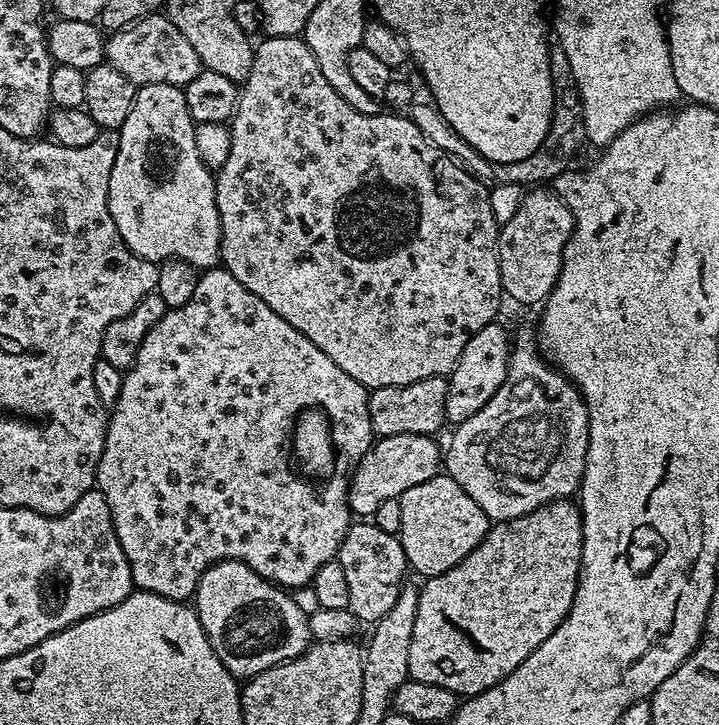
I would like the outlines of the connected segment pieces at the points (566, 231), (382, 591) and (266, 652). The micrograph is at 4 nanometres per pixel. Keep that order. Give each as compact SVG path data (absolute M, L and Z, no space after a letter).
M536 186L523 193L520 208L509 221L502 224L500 238L496 242L496 257L500 271L500 287L503 295L520 304L543 305L552 292L553 286L560 279L562 272L562 256L569 247L572 232L575 228L573 214L557 191L548 189L548 186Z
M375 522L349 523L348 532L340 543L338 559L350 590L347 610L356 616L357 621L364 623L365 620L368 626L375 624L394 606L394 602L398 602L400 589L406 583L404 575L410 572L399 535L378 530Z
M220 560L200 575L194 607L210 646L214 646L214 654L218 654L222 666L226 666L226 670L237 678L251 678L270 666L293 660L301 656L314 640L308 625L309 616L298 608L294 596L272 581L262 579L250 570L250 566L237 560Z

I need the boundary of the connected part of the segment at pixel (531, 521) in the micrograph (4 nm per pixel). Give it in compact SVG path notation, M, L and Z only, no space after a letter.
M568 498L552 500L541 508L535 508L530 514L522 514L513 520L493 523L489 527L488 533L482 538L482 542L478 546L474 546L474 550L470 554L466 554L466 558L462 558L462 562L458 562L458 566L450 566L450 570L446 570L442 574L429 576L419 585L418 618L414 618L414 638L410 642L409 677L418 682L442 686L446 690L455 692L460 698L477 696L479 692L484 692L505 680L529 654L538 650L538 646L542 646L542 642L546 642L546 638L550 638L550 634L554 634L554 630L566 618L576 597L583 537L580 505Z

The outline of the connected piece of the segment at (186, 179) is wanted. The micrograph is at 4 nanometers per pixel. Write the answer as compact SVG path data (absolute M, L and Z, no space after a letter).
M141 84L136 89L134 106L130 106L130 114L126 114L126 122L118 129L120 137L114 158L114 170L110 170L108 183L108 205L110 218L114 218L114 226L118 226L118 234L122 234L122 242L134 254L144 260L163 262L166 260L185 260L197 270L215 268L220 254L220 219L218 218L218 202L216 201L216 178L213 169L207 168L198 154L196 141L196 121L190 118L190 106L186 106L183 87L179 84Z

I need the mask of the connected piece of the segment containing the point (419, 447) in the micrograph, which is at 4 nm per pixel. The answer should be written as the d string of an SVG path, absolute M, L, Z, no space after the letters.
M396 434L394 436L381 436L373 443L372 447L366 450L366 454L356 463L350 473L348 482L347 505L357 517L375 517L378 506L384 500L399 500L410 486L418 486L418 482L426 482L434 478L442 468L442 448L435 444L431 435L422 434Z

